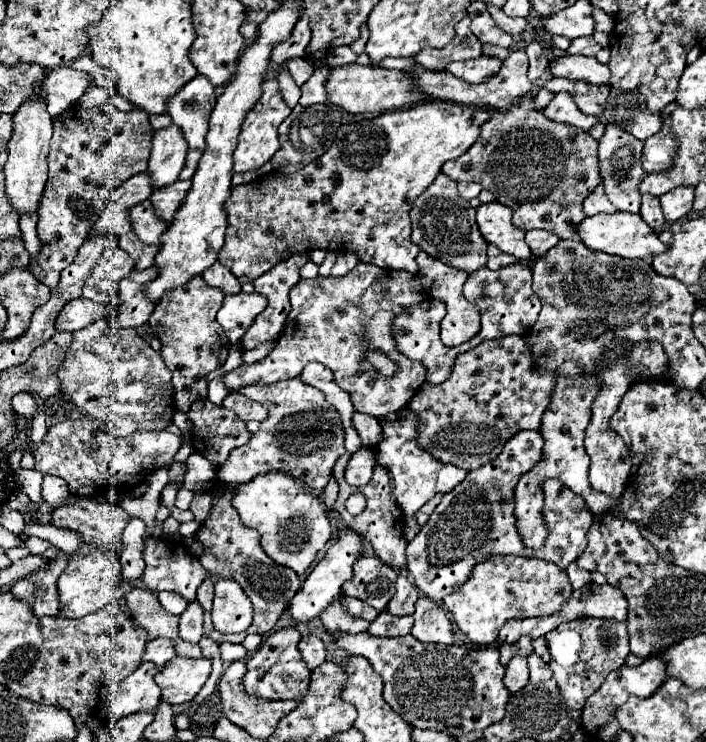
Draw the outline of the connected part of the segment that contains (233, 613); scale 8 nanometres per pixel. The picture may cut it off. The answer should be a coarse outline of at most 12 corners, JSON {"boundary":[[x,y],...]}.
{"boundary":[[217,579],[223,633],[251,625],[253,605],[233,579]]}

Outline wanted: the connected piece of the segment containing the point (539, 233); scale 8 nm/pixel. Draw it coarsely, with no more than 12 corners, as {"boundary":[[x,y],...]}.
{"boundary":[[543,229],[527,231],[525,241],[535,257],[559,243]]}

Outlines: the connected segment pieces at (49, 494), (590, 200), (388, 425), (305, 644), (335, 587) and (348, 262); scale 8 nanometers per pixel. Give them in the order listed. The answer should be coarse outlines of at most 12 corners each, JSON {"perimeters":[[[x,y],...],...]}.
{"perimeters":[[[43,479],[43,499],[59,507],[69,497],[63,479]],[[599,185],[583,203],[587,215],[613,213],[617,207]],[[413,413],[379,419],[377,461],[393,477],[397,505],[413,517],[465,471],[417,449]],[[303,635],[299,651],[313,671],[325,657],[325,645],[315,635]],[[339,529],[289,607],[311,621],[341,595],[363,555],[359,533]],[[339,253],[331,275],[347,275],[359,261],[353,253]]]}

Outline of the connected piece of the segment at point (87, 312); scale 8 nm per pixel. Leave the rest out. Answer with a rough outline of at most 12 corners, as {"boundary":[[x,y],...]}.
{"boundary":[[73,299],[57,317],[57,331],[79,331],[101,317],[113,305]]}

